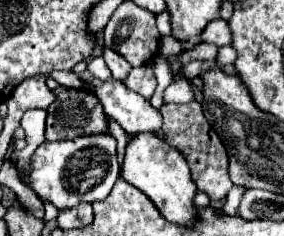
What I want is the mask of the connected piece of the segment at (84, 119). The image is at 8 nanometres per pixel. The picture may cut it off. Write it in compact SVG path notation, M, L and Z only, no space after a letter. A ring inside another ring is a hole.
M82 88L60 90L56 94L54 104L48 106L46 140L64 140L66 138L66 132L68 132L68 138L108 132L108 116L102 114L102 102L92 92L82 90Z

